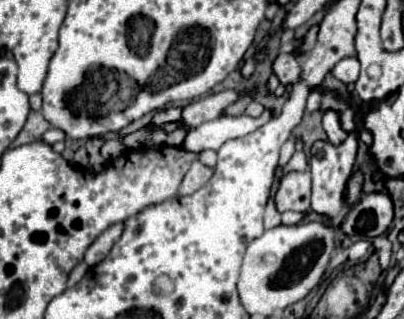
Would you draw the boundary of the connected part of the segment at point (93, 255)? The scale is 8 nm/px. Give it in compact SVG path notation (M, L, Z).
M117 223L117 225L111 225L105 233L101 233L101 237L97 237L97 241L93 241L93 245L87 249L85 253L85 261L89 267L97 265L99 261L103 261L107 255L109 255L109 249L113 247L113 243L121 237L123 233L123 223Z

